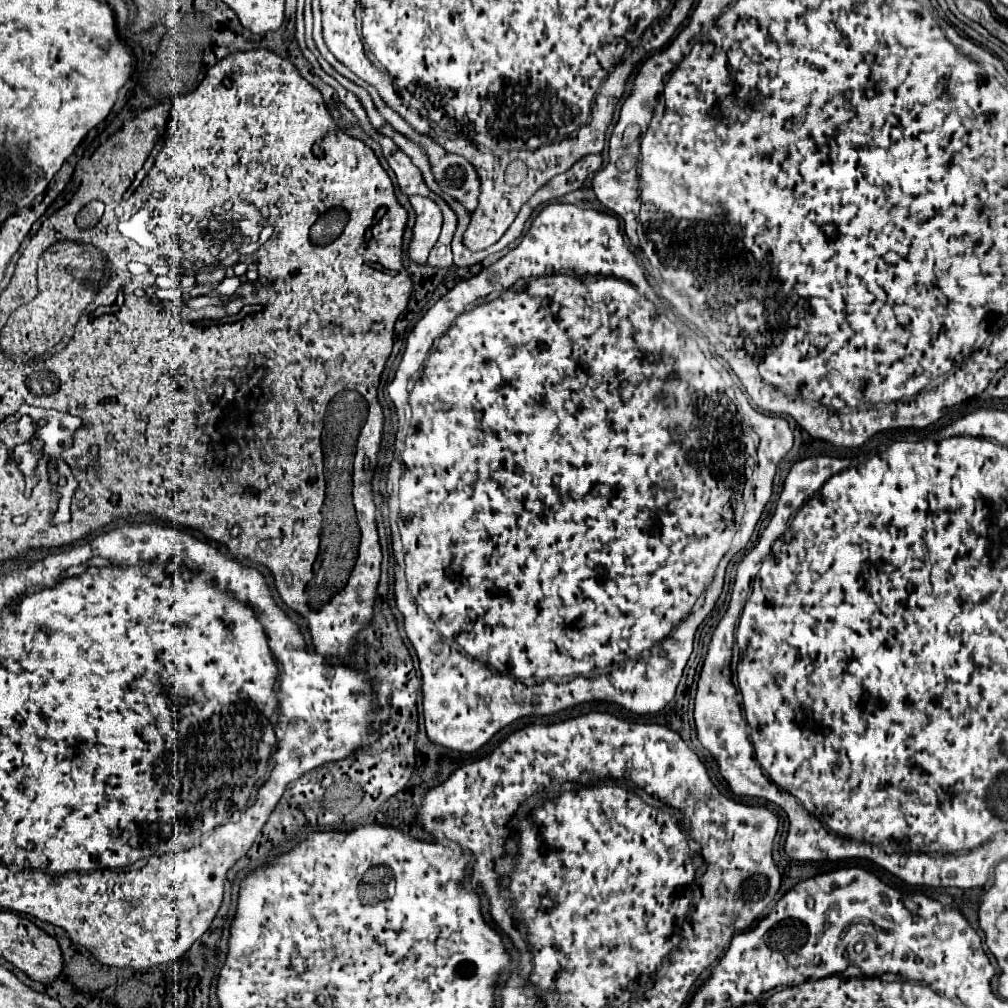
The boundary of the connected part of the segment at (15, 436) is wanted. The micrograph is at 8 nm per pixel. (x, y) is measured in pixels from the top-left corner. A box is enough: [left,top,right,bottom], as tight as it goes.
[8,415,35,445]

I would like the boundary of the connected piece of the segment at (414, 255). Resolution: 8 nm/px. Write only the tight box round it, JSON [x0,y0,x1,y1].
[407,195,443,265]

